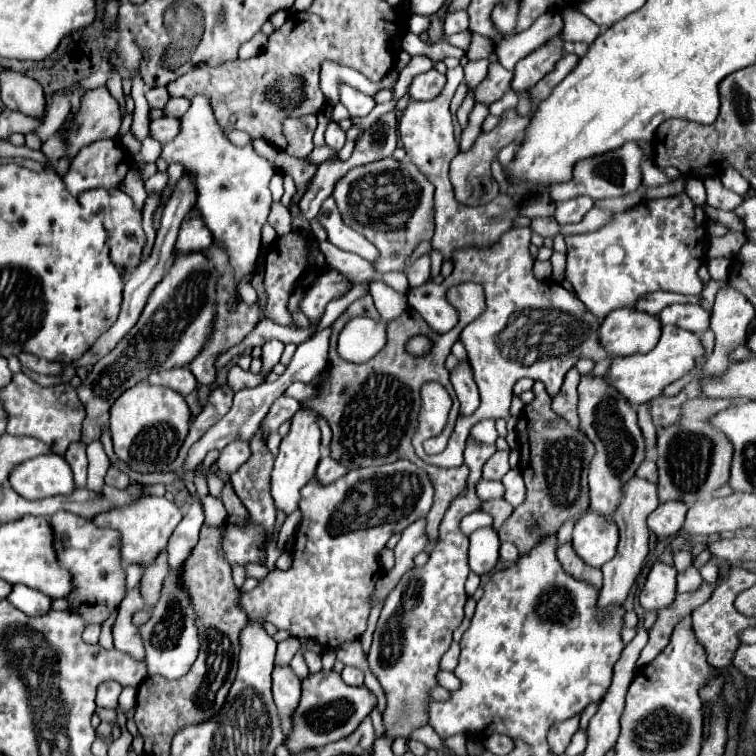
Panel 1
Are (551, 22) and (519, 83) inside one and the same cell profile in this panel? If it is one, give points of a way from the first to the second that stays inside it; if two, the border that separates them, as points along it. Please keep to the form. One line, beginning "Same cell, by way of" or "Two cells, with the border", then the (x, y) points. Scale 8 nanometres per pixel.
Two cells, with the border (513, 71), (518, 61), (537, 51), (546, 43), (551, 42), (554, 37), (559, 36)

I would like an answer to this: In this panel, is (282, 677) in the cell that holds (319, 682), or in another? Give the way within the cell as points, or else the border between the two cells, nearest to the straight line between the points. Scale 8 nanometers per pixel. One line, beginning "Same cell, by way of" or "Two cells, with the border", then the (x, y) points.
Two cells, with the border (286, 744), (287, 742), (289, 742), (289, 734), (293, 732), (293, 716), (294, 713), (297, 711), (298, 705), (300, 704), (302, 694), (302, 681)

